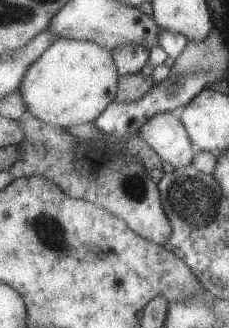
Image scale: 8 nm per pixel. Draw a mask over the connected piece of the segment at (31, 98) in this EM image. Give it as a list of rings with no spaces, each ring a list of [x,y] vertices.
[[[60,38],[31,62],[18,89],[27,114],[60,129],[68,129],[76,124],[93,123],[101,116],[103,110],[115,101],[119,76],[112,52],[89,40]]]

